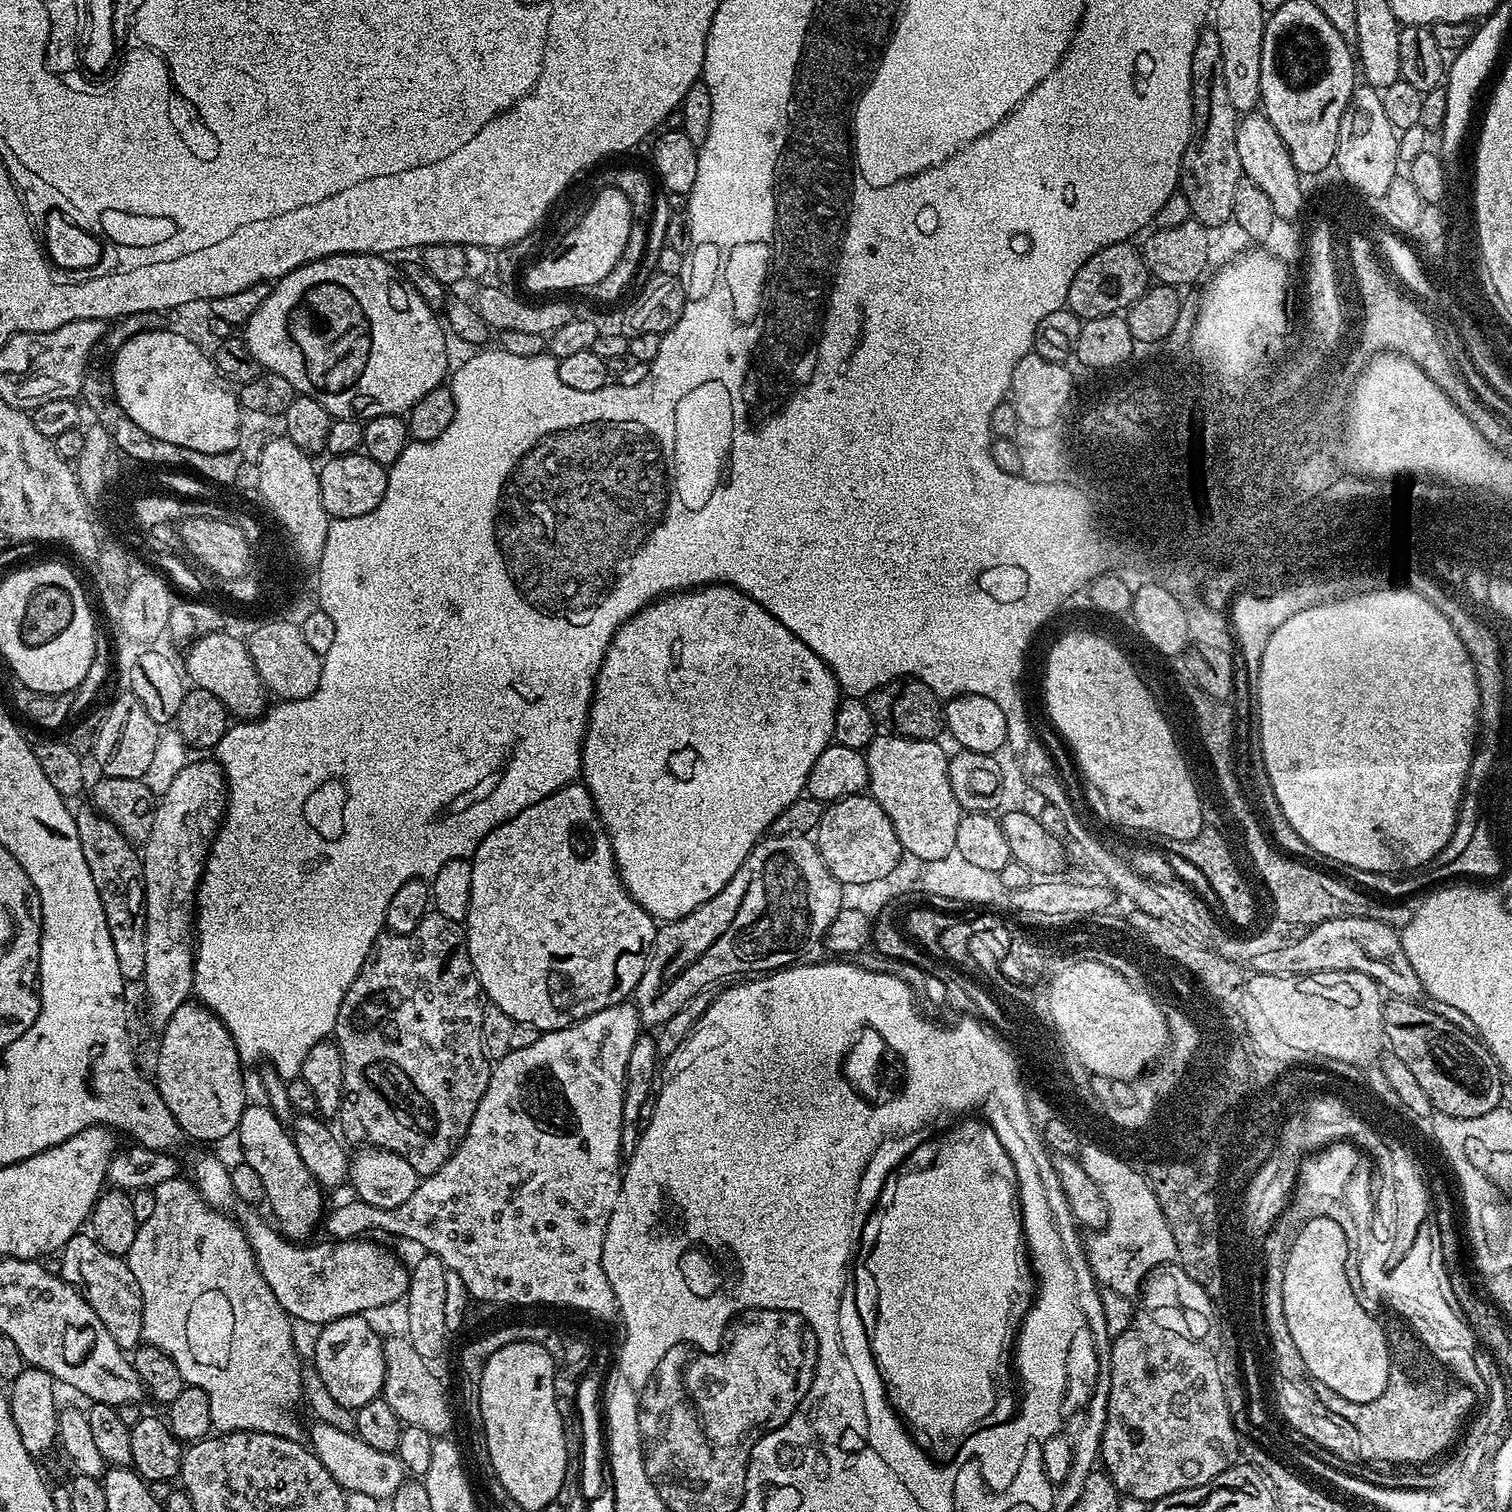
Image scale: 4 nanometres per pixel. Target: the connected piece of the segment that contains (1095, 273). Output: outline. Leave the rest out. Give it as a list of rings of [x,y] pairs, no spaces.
[[[1125,242],[1106,246],[1090,257],[1082,270],[1078,270],[1078,274],[1074,274],[1066,306],[1080,317],[1081,321],[1123,313],[1149,288],[1149,270],[1144,264],[1141,249],[1134,245],[1135,243]]]

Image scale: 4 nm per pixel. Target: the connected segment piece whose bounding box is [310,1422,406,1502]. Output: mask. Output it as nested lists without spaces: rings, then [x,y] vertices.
[[[319,1422],[313,1423],[313,1425],[310,1447],[322,1462],[322,1466],[326,1466],[326,1470],[330,1470],[330,1474],[345,1493],[358,1491],[370,1494],[371,1498],[384,1502],[395,1494],[398,1486],[404,1484],[406,1473],[395,1452],[374,1450],[374,1446],[366,1446],[366,1442],[362,1442],[362,1438],[355,1432],[338,1430],[338,1426]]]

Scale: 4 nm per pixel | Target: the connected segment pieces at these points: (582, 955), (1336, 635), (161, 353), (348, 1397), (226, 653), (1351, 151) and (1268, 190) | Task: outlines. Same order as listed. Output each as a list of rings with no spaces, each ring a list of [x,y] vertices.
[[[573,782],[560,788],[554,794],[542,798],[542,802],[534,802],[534,806],[526,806],[514,818],[502,822],[477,846],[475,854],[471,856],[472,877],[470,878],[470,906],[466,921],[466,935],[468,938],[468,953],[480,979],[483,995],[491,1003],[498,1005],[506,1014],[510,1014],[512,1021],[518,1024],[529,1024],[536,1028],[537,1033],[553,1032],[569,1028],[585,1020],[590,1014],[598,1010],[606,1010],[615,1004],[625,1003],[635,993],[638,982],[648,965],[648,955],[652,953],[652,943],[656,937],[657,921],[646,910],[642,910],[620,882],[616,869],[616,860],[610,846],[610,838],[600,822],[600,815],[588,793],[588,787],[583,782]]]
[[[1390,587],[1371,588],[1369,596],[1365,596],[1363,592],[1358,592],[1357,595],[1360,600],[1348,600],[1348,604],[1340,604],[1340,608],[1328,608],[1327,610],[1320,610],[1319,608],[1316,610],[1306,609],[1302,610],[1301,613],[1294,614],[1294,618],[1286,618],[1286,622],[1282,622],[1282,626],[1278,626],[1278,630],[1274,630],[1274,634],[1270,634],[1270,642],[1266,642],[1266,650],[1262,650],[1262,666],[1255,677],[1255,680],[1257,679],[1256,700],[1260,703],[1258,717],[1261,722],[1262,758],[1265,759],[1266,773],[1269,774],[1270,784],[1274,788],[1274,795],[1282,808],[1282,812],[1291,826],[1294,826],[1294,830],[1298,832],[1299,837],[1304,842],[1308,842],[1317,851],[1318,857],[1324,860],[1334,859],[1335,861],[1344,862],[1347,866],[1357,867],[1362,871],[1407,873],[1409,870],[1419,870],[1430,865],[1428,863],[1431,860],[1435,861],[1439,857],[1441,850],[1446,846],[1446,842],[1450,842],[1452,831],[1456,827],[1456,816],[1460,812],[1460,799],[1464,794],[1464,784],[1467,782],[1472,755],[1478,744],[1476,736],[1478,737],[1480,691],[1478,690],[1476,671],[1472,665],[1470,654],[1466,650],[1466,646],[1458,638],[1452,623],[1444,617],[1445,609],[1443,607],[1435,608],[1422,593],[1412,593],[1413,589],[1411,587]]]
[[[168,331],[136,332],[124,345],[115,349],[113,356],[116,357],[112,360],[110,375],[115,398],[125,414],[142,430],[146,430],[154,438],[172,442],[177,446],[186,446],[189,450],[198,450],[204,454],[221,454],[222,451],[234,451],[241,447],[242,407],[237,393],[217,368],[213,357],[193,340]]]
[[[363,1315],[343,1316],[319,1329],[316,1336],[316,1373],[338,1406],[358,1409],[384,1391],[384,1340]]]
[[[228,630],[206,633],[192,640],[188,649],[186,676],[195,687],[210,690],[210,694],[224,703],[233,717],[255,720],[264,715],[266,689],[250,658],[247,643],[241,637],[239,640],[238,637],[231,636]]]
[[[1361,83],[1353,90],[1338,126],[1334,168],[1335,171],[1340,171],[1339,179],[1354,184],[1361,183],[1366,190],[1372,187],[1376,190],[1386,188],[1398,175],[1399,141],[1396,128],[1390,126],[1390,118],[1386,118],[1386,110],[1382,110],[1381,93],[1371,84]]]
[[[1253,110],[1239,117],[1236,125],[1236,137],[1238,138],[1238,162],[1242,162],[1244,176],[1258,190],[1270,198],[1274,205],[1274,212],[1283,220],[1295,221],[1296,215],[1304,208],[1304,188],[1300,185],[1302,174],[1294,166],[1290,158],[1290,150],[1286,150],[1286,142],[1274,130],[1270,118],[1264,116],[1263,111]]]

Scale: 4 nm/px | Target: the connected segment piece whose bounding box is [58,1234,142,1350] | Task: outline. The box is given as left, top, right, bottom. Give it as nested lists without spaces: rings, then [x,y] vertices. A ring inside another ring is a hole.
[[[90,1234],[72,1236],[62,1250],[63,1256],[64,1261],[58,1267],[59,1275],[80,1289],[90,1310],[94,1310],[94,1314],[102,1318],[102,1326],[110,1330],[110,1338],[114,1338],[116,1345],[125,1350],[135,1349],[142,1340],[142,1290],[127,1259],[102,1250]]]

